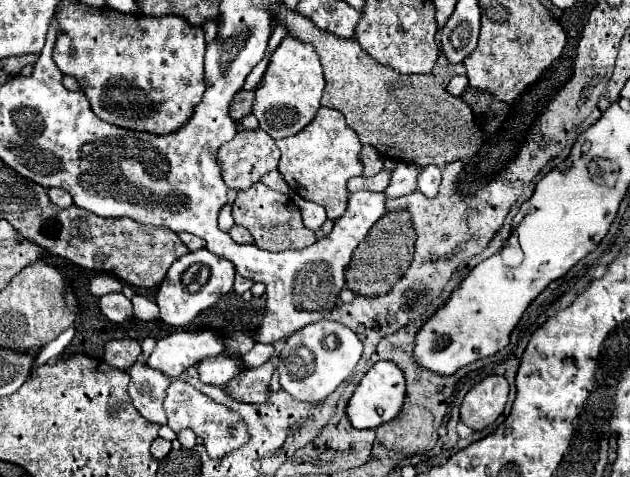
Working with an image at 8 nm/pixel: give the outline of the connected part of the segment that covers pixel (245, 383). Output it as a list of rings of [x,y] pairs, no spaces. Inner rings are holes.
[[[265,362],[257,368],[243,368],[229,384],[223,386],[225,394],[245,404],[263,404],[269,396],[269,382],[273,370],[273,362]]]

